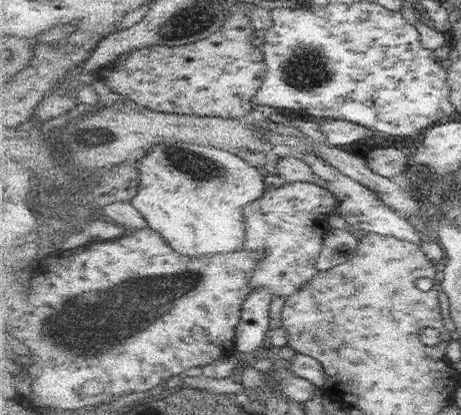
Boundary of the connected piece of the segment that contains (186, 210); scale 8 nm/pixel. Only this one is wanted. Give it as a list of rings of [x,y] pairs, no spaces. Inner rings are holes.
[[[192,141],[191,143],[183,143],[183,142],[158,142],[158,145],[155,146],[153,149],[151,149],[151,152],[148,152],[148,155],[141,161],[136,163],[139,170],[141,171],[142,174],[142,183],[140,186],[140,193],[136,196],[133,202],[131,202],[134,207],[143,215],[143,217],[147,220],[149,226],[153,228],[154,230],[157,230],[157,233],[160,233],[169,243],[172,244],[173,247],[176,247],[177,252],[180,252],[181,254],[184,254],[185,256],[190,256],[192,259],[197,258],[200,256],[200,254],[219,254],[219,253],[237,253],[241,248],[244,248],[245,244],[248,242],[248,234],[247,234],[247,222],[245,222],[245,207],[247,207],[249,204],[256,202],[257,200],[260,200],[261,198],[264,198],[265,193],[267,191],[267,184],[265,184],[265,177],[266,173],[259,172],[259,168],[256,168],[255,166],[251,166],[247,160],[243,160],[241,156],[237,156],[237,153],[233,153],[232,151],[228,151],[227,149],[219,148],[216,145],[212,146],[207,146],[207,145],[201,145],[197,143],[196,141]],[[179,147],[180,148],[189,148],[193,152],[199,153],[199,156],[189,156],[189,160],[191,160],[191,172],[189,170],[183,170],[181,166],[183,166],[183,162],[177,162],[177,160],[173,160],[175,158],[175,152],[179,152]]]

